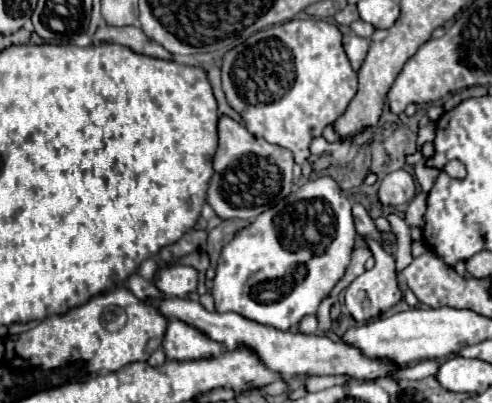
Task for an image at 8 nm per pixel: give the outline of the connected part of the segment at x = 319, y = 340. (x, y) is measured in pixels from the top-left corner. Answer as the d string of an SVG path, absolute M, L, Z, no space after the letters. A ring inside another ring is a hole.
M166 297L158 303L158 313L164 315L166 319L178 319L196 327L216 343L226 345L230 351L238 347L250 349L270 371L276 371L284 377L350 375L356 379L376 379L376 377L386 377L390 371L396 369L396 363L390 363L388 359L366 359L360 351L354 351L354 347L346 347L346 343L342 341L332 341L326 335L302 335L294 331L278 331L274 327L254 323L238 313L218 313L218 311L210 313L198 301L190 301L190 299Z

